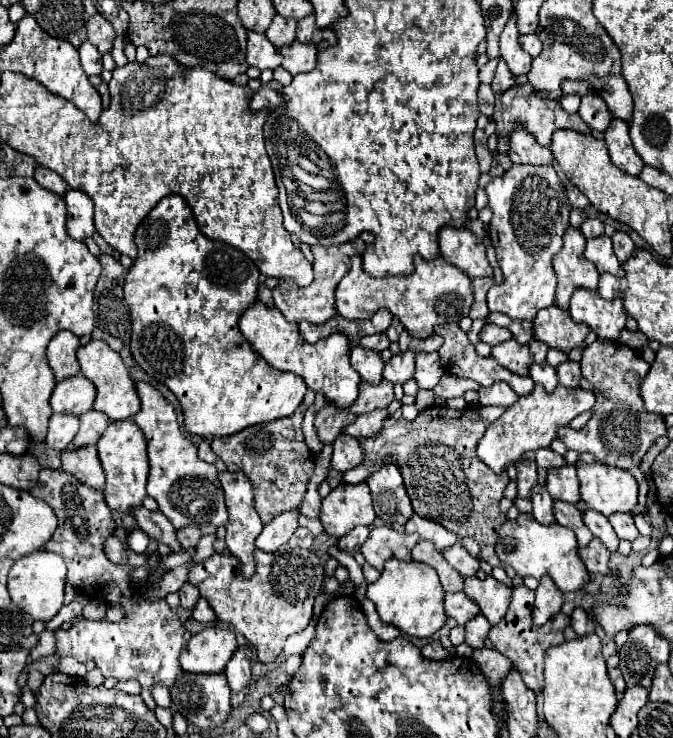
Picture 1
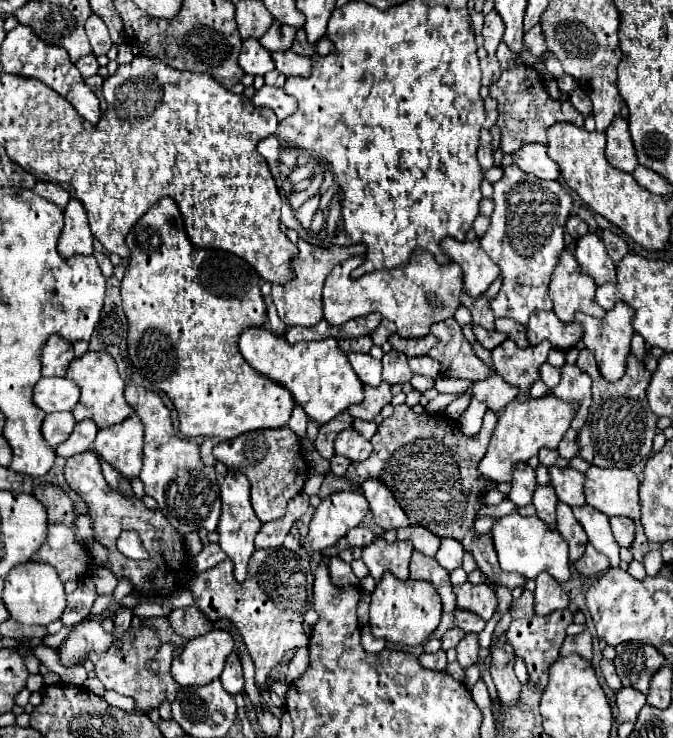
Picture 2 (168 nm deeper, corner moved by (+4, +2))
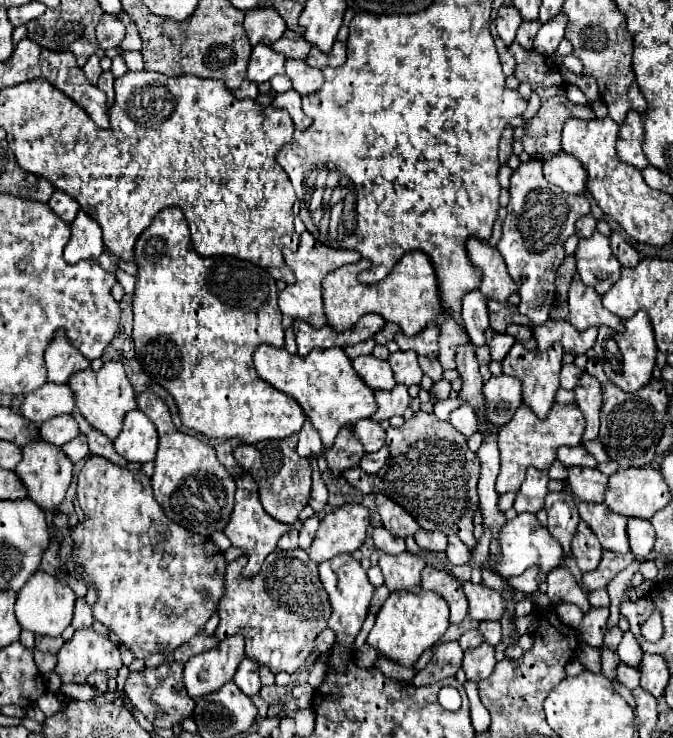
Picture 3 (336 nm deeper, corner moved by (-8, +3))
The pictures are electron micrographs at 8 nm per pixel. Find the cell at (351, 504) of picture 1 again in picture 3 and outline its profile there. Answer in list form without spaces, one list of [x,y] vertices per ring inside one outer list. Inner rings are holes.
[[[346,503],[326,513],[320,521],[308,555],[314,563],[324,563],[340,553],[354,553],[362,547],[370,525],[370,513],[360,503]]]

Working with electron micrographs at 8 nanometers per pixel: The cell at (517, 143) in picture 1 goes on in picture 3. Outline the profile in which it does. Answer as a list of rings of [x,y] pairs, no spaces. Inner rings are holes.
[[[560,153],[550,161],[544,161],[544,177],[548,183],[560,187],[568,195],[586,193],[588,173],[576,157],[568,157],[566,153]]]

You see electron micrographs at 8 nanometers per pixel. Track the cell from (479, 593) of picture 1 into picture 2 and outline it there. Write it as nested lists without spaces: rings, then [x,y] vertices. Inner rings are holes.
[[[462,584],[454,586],[454,594],[458,596],[458,608],[470,610],[478,614],[482,620],[490,620],[496,610],[496,594],[488,584]]]

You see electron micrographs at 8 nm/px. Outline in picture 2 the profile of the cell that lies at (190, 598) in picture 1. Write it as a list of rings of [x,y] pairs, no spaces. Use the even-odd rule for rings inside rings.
[[[174,608],[168,618],[172,628],[186,638],[194,638],[206,630],[212,630],[210,620],[198,608]]]

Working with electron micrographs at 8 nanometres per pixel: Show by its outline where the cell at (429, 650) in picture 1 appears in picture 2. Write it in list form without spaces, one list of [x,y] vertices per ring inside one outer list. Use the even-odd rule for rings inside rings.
[[[438,650],[438,652],[434,652],[434,654],[422,654],[420,658],[420,664],[424,666],[424,668],[430,668],[430,670],[446,670],[446,652],[444,650]]]

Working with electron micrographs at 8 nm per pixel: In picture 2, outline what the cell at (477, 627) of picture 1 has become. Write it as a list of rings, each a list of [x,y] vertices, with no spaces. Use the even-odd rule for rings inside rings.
[[[474,632],[466,634],[466,636],[458,642],[456,650],[458,650],[458,664],[460,664],[462,668],[476,664],[476,662],[478,662],[478,650],[480,650],[478,634],[474,634]]]

